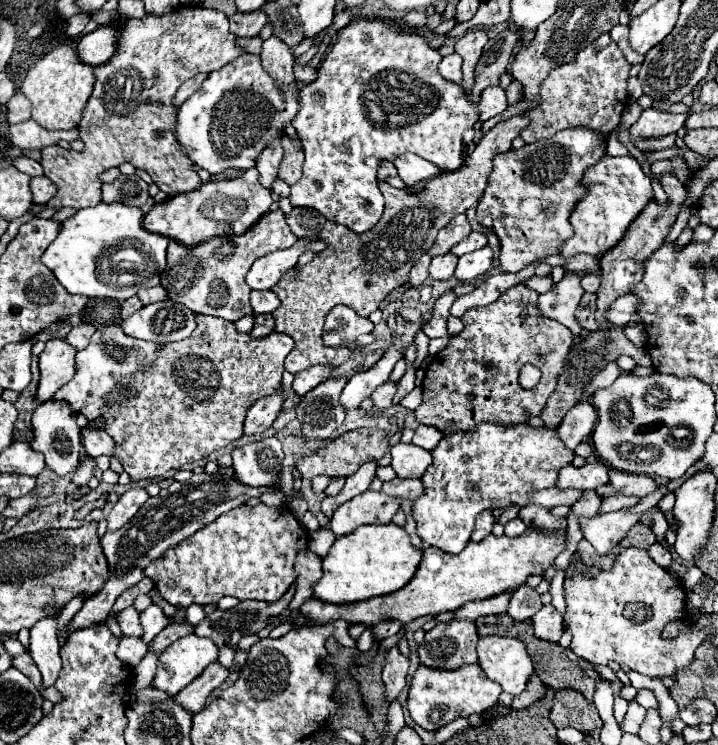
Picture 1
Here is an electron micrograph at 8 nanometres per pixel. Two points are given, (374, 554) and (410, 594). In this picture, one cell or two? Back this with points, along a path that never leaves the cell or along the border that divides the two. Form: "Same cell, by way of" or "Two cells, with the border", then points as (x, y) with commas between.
Two cells, with the border (313, 597), (322, 602), (336, 605), (360, 603), (362, 600), (394, 593), (412, 580), (420, 565), (423, 551)

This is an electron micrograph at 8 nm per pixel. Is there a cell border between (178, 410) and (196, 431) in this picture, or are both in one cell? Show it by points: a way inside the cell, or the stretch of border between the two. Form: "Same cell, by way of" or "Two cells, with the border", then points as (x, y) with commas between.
Same cell, by way of (186, 419)

